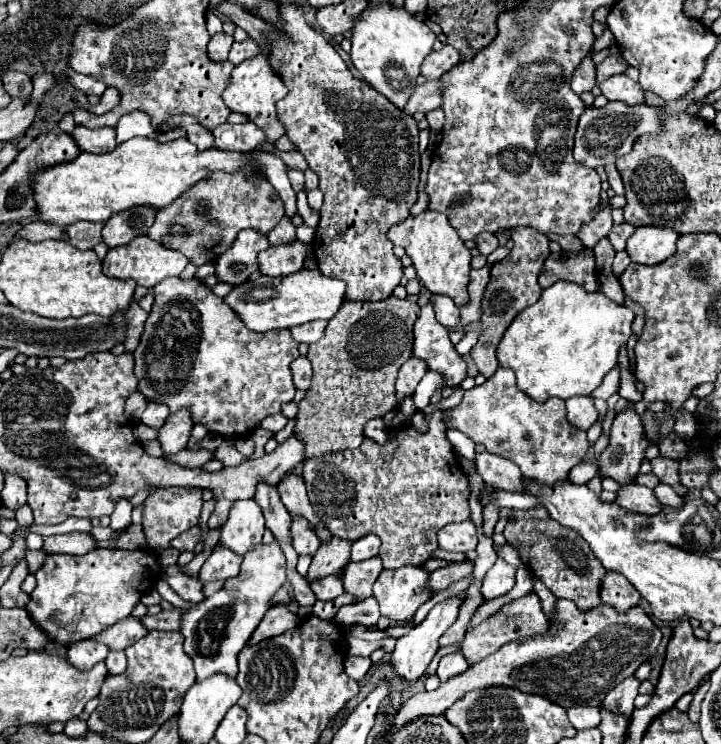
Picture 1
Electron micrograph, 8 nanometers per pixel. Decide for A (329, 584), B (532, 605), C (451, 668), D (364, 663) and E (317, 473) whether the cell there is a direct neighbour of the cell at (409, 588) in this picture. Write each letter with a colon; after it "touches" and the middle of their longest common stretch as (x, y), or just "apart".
A: apart
B: apart
C: apart
D: apart
E: touches (403, 566)

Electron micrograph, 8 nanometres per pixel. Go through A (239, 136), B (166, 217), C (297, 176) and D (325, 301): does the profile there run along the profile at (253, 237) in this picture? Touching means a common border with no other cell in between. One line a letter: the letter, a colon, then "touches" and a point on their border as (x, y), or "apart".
A: apart
B: touches (236, 239)
C: apart
D: touches (240, 283)

